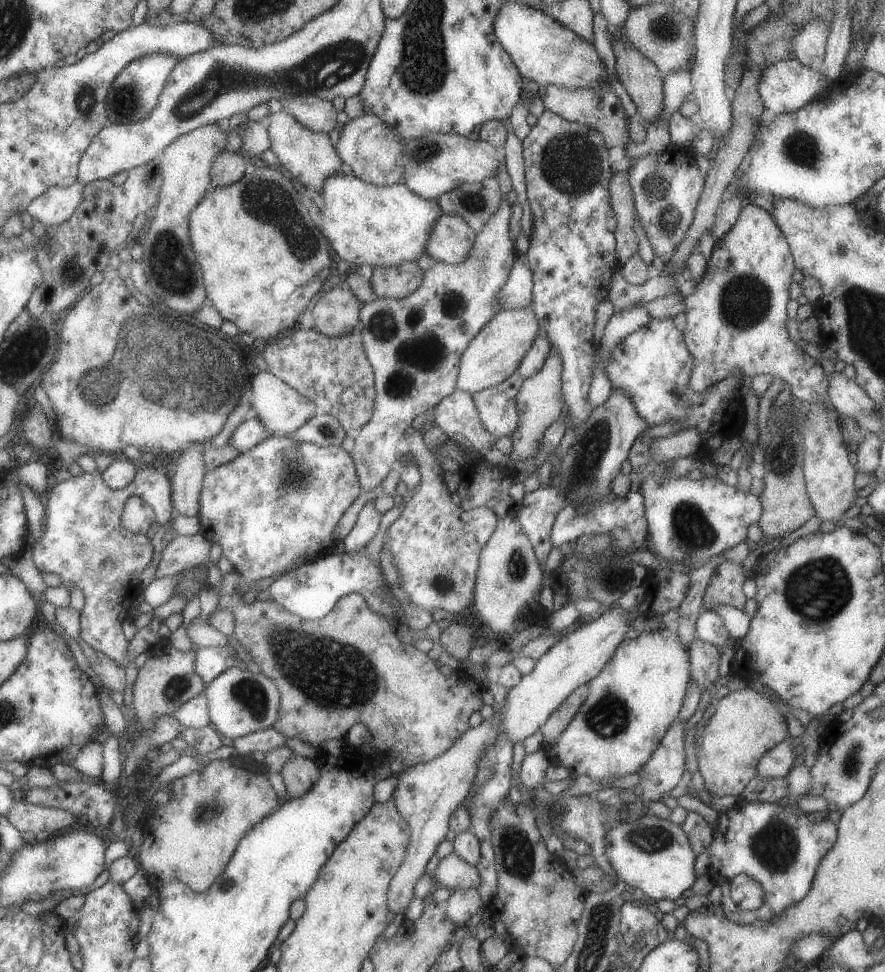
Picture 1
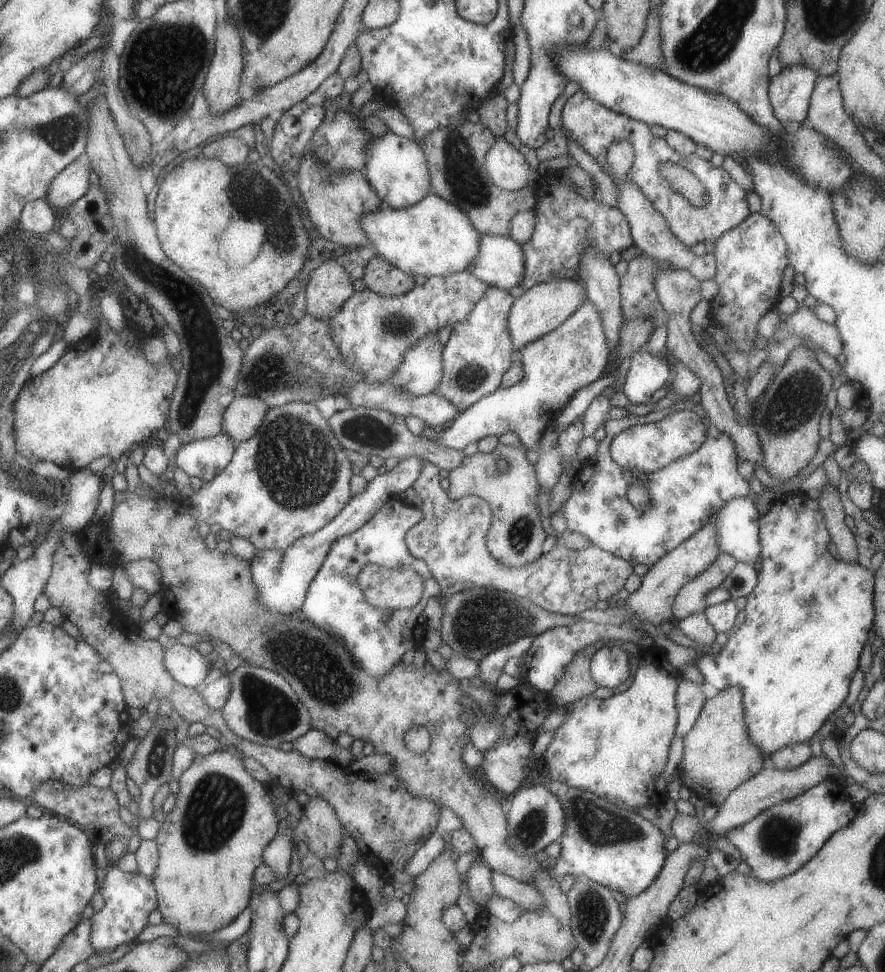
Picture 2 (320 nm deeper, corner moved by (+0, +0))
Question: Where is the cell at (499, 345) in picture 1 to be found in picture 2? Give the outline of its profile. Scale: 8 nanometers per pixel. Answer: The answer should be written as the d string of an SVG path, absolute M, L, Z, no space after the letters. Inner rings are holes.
M553 279L530 286L528 289L516 291L508 312L507 328L512 345L519 353L524 344L538 339L538 336L557 328L576 308L585 301L586 292L579 282L573 279Z

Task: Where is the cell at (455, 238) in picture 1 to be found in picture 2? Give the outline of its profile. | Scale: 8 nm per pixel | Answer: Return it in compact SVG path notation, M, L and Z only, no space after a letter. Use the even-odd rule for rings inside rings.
M480 234L478 252L472 259L470 271L489 287L516 292L524 275L524 256L521 247L509 236Z

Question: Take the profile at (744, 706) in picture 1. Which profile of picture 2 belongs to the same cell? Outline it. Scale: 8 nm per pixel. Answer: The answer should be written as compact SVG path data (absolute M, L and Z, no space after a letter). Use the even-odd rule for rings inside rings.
M737 687L720 690L715 696L705 699L697 720L682 737L682 760L678 766L680 780L683 785L695 792L696 796L709 805L714 804L716 807L722 805L734 788L760 772L767 763L758 747L747 736L743 716L742 692Z

